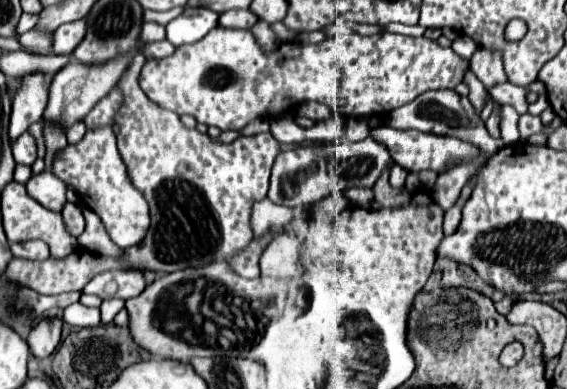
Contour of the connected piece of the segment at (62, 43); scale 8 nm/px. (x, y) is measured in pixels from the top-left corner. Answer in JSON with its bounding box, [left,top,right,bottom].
[52,20,86,54]

